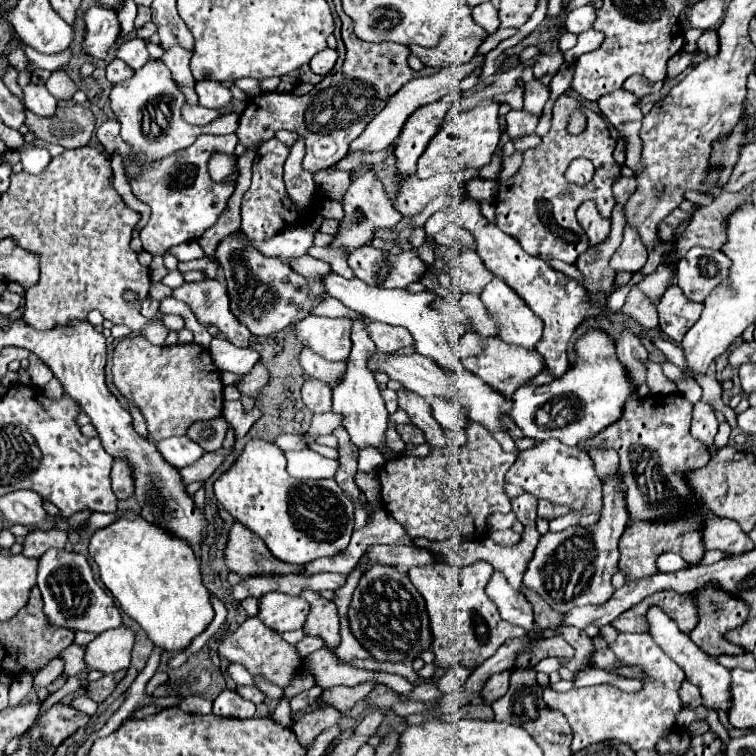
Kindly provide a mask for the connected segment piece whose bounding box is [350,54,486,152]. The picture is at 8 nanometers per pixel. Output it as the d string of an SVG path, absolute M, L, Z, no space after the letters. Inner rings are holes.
M476 54L470 62L466 62L466 64L462 64L462 66L448 66L448 68L442 68L442 70L438 70L436 74L432 74L432 76L428 76L428 78L410 80L404 88L400 88L400 92L396 92L396 94L388 100L388 104L384 106L384 110L382 110L380 114L374 116L374 120L366 126L366 130L352 142L350 150L376 152L376 150L388 148L388 146L398 138L398 134L400 134L404 122L408 120L408 116L410 116L414 110L418 110L420 106L432 104L432 102L440 100L444 94L456 90L456 88L460 86L460 82L462 82L466 76L470 76L474 70L478 70L478 68L484 66L484 60L486 60L484 54Z

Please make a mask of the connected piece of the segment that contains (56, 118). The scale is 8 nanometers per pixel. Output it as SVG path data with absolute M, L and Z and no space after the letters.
M80 104L58 106L52 118L40 118L28 112L28 108L24 108L24 112L24 126L28 126L28 130L34 132L36 138L46 140L50 144L60 144L64 148L86 146L96 128L92 110Z

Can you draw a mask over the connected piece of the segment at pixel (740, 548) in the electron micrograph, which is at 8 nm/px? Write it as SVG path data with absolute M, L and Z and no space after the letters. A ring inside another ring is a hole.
M710 518L704 528L706 550L724 550L730 554L744 554L754 548L752 540L742 532L742 528L732 520Z

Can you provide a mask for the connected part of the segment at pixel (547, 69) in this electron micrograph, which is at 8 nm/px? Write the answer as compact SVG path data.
M556 52L556 54L538 54L532 70L534 70L536 78L548 80L548 78L552 78L560 70L562 64L564 64L564 54L562 52Z

